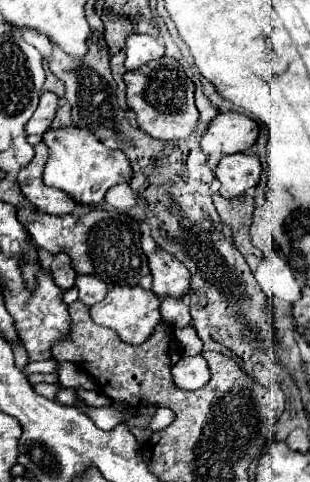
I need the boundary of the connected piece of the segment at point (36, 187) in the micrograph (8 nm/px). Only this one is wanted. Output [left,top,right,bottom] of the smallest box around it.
[17,142,77,214]

